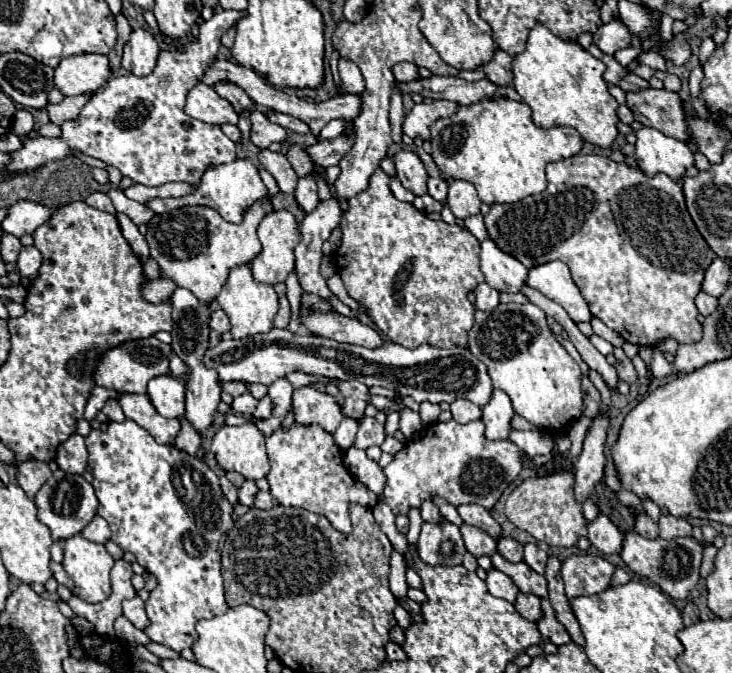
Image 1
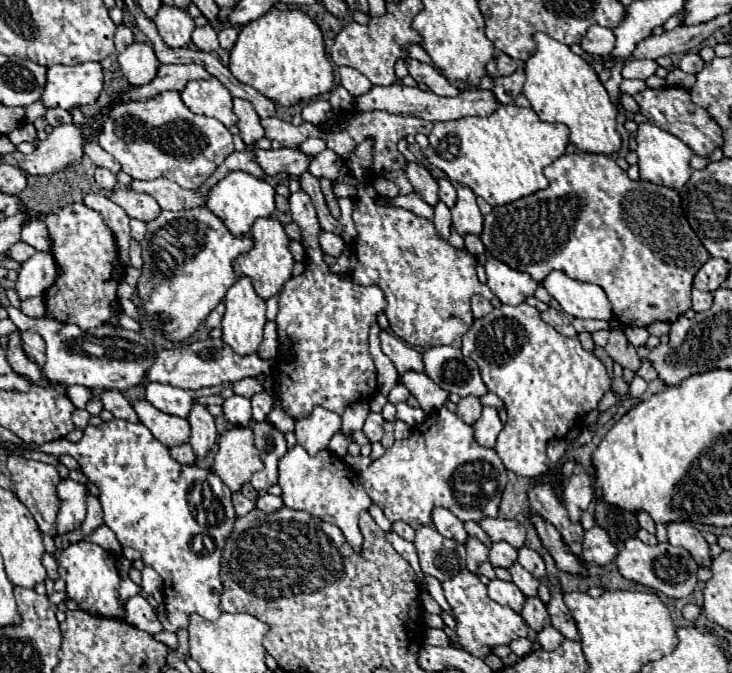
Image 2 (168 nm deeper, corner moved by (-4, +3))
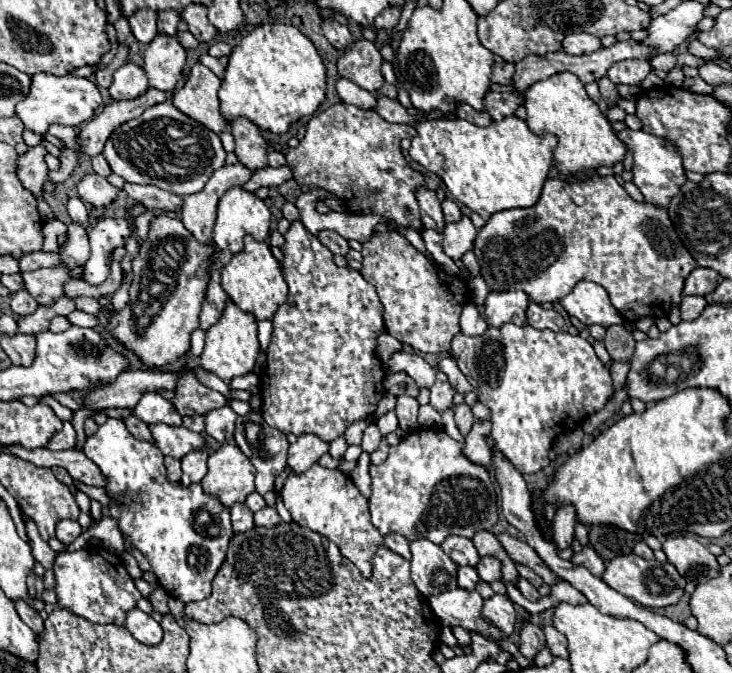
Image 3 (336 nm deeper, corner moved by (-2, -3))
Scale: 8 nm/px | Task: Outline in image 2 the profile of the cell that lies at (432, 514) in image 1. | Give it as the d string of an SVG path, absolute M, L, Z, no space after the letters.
M437 507L433 509L433 525L437 527L437 531L443 535L443 537L449 537L449 539L455 539L459 543L465 543L467 541L467 531L463 529L463 523L453 515L449 513L447 509L443 507Z

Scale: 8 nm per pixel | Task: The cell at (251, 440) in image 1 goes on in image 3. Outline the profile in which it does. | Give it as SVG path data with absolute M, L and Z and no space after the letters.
M223 445L221 449L217 449L215 453L209 455L207 465L209 465L209 469L201 481L201 487L203 487L203 491L207 491L207 495L215 495L223 503L223 507L231 507L235 503L245 503L247 495L255 491L255 483L253 483L255 467L243 455L243 451L239 451L237 445Z

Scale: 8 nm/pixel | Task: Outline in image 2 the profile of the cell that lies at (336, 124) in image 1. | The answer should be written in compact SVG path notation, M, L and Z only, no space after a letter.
M311 137L311 139L305 139L299 149L307 155L319 155L321 151L327 149L327 145L325 145L325 141L321 141L321 137Z

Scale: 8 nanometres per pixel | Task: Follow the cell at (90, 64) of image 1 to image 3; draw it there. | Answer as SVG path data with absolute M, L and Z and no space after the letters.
M39 73L39 75L31 77L31 91L25 99L21 99L17 103L15 113L23 121L25 129L29 129L37 135L45 135L49 125L53 125L53 123L79 127L81 123L89 121L101 107L103 107L103 99L93 81L83 79L83 77L73 77L73 75L57 77L57 75Z

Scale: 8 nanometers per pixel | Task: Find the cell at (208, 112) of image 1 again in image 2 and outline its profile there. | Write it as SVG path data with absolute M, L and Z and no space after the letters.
M211 77L209 81L189 81L187 87L181 91L181 99L187 109L195 115L215 117L225 127L237 123L237 115L233 113L231 93L219 83L219 79Z

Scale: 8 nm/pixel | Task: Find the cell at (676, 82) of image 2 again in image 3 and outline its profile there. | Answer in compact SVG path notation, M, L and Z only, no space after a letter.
M697 77L697 79L685 79L683 87L685 87L687 91L693 91L693 93L713 93L713 89L715 89L715 87L711 87L711 85L707 85L701 77Z

